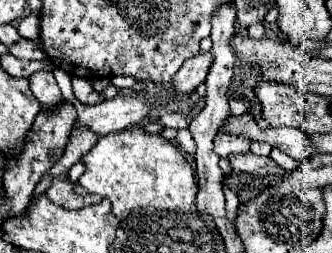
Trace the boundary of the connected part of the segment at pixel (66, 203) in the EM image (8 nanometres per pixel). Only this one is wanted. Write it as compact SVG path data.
M58 174L58 176L52 176L52 186L46 190L46 196L58 204L58 206L64 206L68 210L80 210L84 206L90 206L90 204L98 204L102 198L100 196L94 196L94 194L86 194L86 196L78 196L74 194L72 190L72 182L68 180L68 174Z

